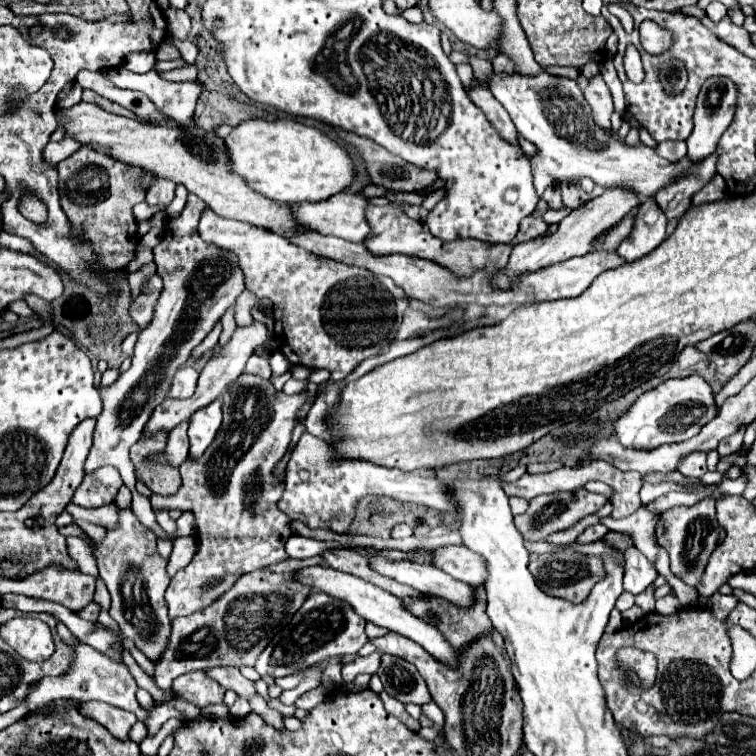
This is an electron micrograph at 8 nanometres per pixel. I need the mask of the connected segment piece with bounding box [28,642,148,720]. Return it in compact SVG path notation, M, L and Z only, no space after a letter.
M78 642L76 648L76 658L74 664L70 666L70 672L58 678L44 678L36 690L28 696L28 710L36 710L42 708L46 704L50 704L52 700L58 698L68 698L68 700L100 700L118 708L124 708L128 712L134 712L138 716L138 720L146 720L148 712L142 710L142 706L136 700L136 680L132 678L130 670L126 668L126 664L122 660L110 660L110 656L102 656L102 652L90 648L88 644Z

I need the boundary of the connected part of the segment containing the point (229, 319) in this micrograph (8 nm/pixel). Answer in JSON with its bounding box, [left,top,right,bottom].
[218,308,236,346]

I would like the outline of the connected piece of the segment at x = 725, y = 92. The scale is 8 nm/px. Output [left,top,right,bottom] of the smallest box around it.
[686,76,736,162]

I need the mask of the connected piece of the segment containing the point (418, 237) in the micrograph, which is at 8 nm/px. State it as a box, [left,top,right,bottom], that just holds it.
[364,204,512,276]

